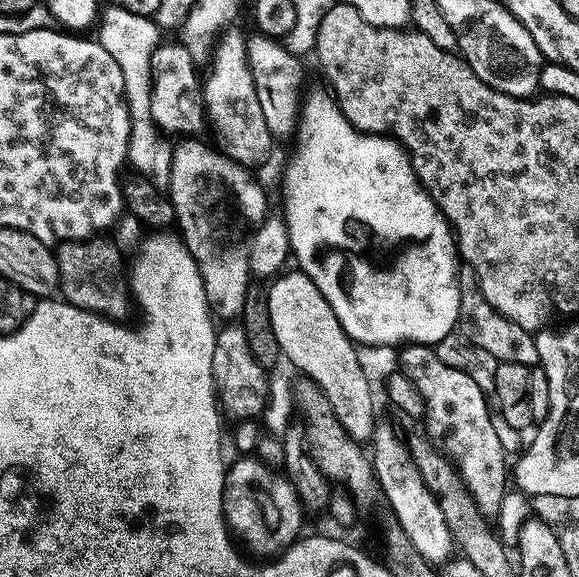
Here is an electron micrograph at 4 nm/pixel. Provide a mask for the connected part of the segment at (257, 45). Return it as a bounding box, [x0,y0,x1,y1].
[247,33,304,139]

